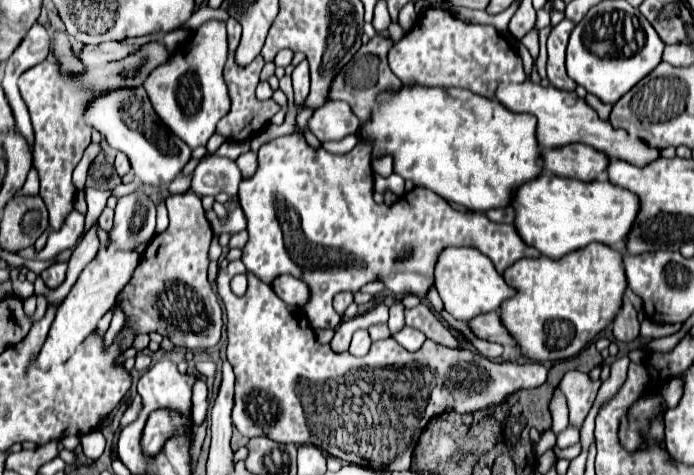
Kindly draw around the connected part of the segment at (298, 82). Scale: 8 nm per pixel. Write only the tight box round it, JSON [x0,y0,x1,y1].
[292,60,310,110]

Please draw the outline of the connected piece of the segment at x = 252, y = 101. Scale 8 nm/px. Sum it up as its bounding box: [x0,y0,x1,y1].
[216,18,280,142]

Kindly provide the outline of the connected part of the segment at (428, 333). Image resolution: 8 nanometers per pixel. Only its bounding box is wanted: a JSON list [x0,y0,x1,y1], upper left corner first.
[404,302,460,348]

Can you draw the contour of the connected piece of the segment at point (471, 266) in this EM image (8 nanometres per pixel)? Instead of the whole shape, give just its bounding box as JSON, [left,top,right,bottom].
[434,246,516,320]

